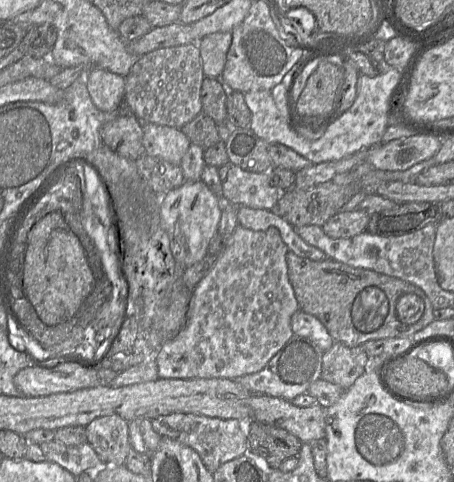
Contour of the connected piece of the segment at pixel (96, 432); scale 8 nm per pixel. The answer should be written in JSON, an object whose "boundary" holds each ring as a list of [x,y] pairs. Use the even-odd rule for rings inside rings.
{"boundary":[[[117,414],[98,417],[86,426],[86,433],[103,465],[125,465],[131,447],[128,421]]]}

